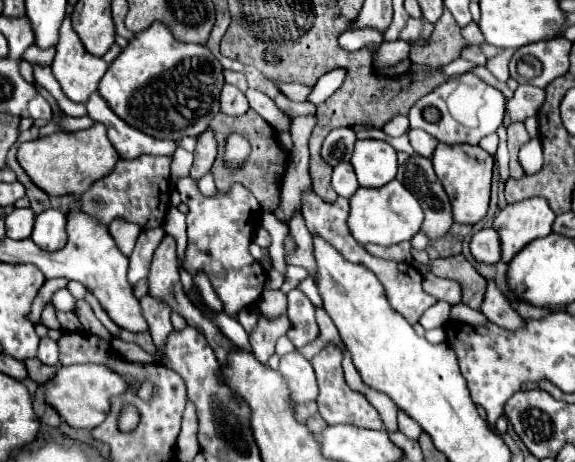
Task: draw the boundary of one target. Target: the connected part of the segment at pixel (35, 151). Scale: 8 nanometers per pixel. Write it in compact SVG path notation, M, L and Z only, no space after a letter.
M95 122L87 130L77 132L55 132L45 138L37 138L33 142L25 142L19 146L17 152L19 164L25 168L25 172L31 176L31 180L43 188L51 196L61 194L75 194L81 196L91 188L93 182L101 180L111 172L119 160L117 150L107 138L107 128L103 124Z

